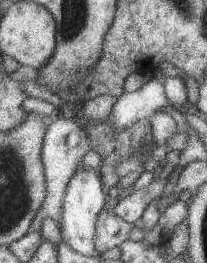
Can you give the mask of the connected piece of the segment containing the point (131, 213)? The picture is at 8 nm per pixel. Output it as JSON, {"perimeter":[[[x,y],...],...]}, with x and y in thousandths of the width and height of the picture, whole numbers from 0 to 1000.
{"perimeter":[[[754,662],[725,703],[696,719],[599,734],[575,753],[551,802],[614,844],[667,848],[700,814],[725,764],[768,757],[773,741],[792,734],[792,711],[802,711],[802,692],[816,677],[821,669],[783,677],[778,665]]]}

